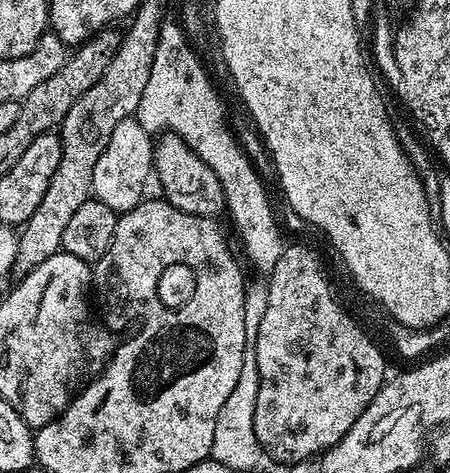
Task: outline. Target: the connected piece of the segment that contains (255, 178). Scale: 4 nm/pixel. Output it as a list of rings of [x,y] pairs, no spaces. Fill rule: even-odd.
[[[165,22],[160,26],[160,37],[156,43],[154,66],[150,66],[150,82],[142,90],[142,102],[138,102],[135,119],[145,128],[164,128],[171,135],[182,138],[218,174],[224,191],[227,215],[232,215],[232,224],[244,243],[244,250],[252,268],[261,278],[272,275],[278,258],[282,258],[286,239],[280,233],[280,224],[272,213],[268,192],[264,189],[261,173],[253,167],[253,162],[245,155],[237,143],[236,136],[226,119],[226,108],[221,101],[221,93],[208,81],[198,57],[188,45],[189,37],[179,23]]]

